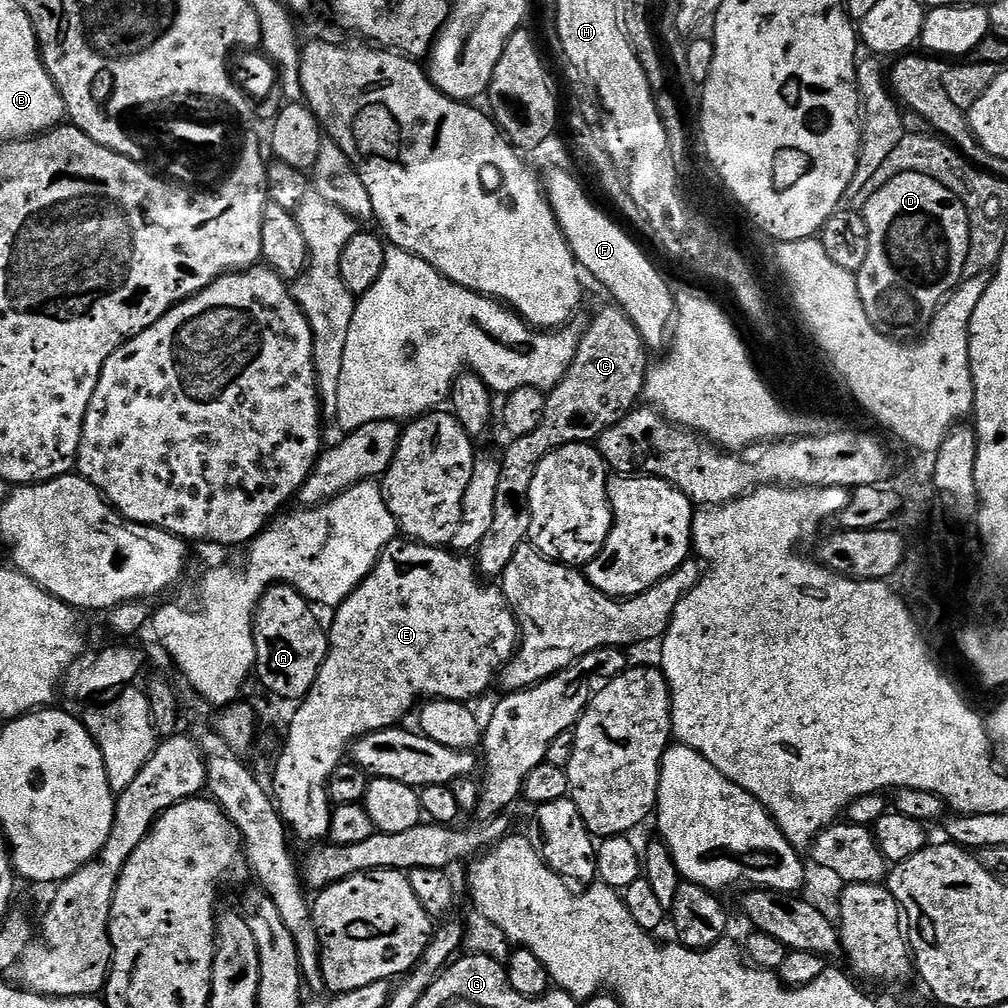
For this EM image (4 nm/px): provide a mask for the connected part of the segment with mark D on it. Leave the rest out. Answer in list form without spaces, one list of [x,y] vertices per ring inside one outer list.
[[[911,172],[910,174],[898,174],[890,182],[886,182],[886,186],[882,186],[882,190],[878,190],[868,199],[868,205],[862,211],[866,218],[866,226],[870,230],[870,250],[866,250],[866,262],[862,266],[862,270],[855,273],[855,278],[858,294],[862,298],[862,306],[866,310],[866,318],[870,318],[870,322],[876,327],[876,331],[884,336],[889,336],[891,340],[899,340],[901,342],[915,341],[917,338],[923,337],[924,333],[928,331],[928,327],[932,324],[932,319],[935,318],[941,306],[944,305],[944,301],[960,285],[961,280],[965,279],[966,254],[972,245],[966,206],[962,206],[959,198],[954,194],[950,194],[950,190],[946,190],[946,186],[942,186],[942,182],[934,182],[934,178],[930,178],[926,174],[914,174]]]

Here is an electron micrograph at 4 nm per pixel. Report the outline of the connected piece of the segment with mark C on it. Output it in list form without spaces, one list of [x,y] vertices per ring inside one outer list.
[[[618,306],[604,308],[592,320],[592,325],[582,334],[580,349],[570,370],[558,382],[556,388],[547,393],[542,422],[538,430],[515,437],[512,445],[502,455],[502,467],[498,478],[498,502],[494,504],[494,523],[490,534],[482,538],[474,552],[474,563],[481,577],[503,577],[514,550],[528,540],[530,530],[530,484],[538,464],[551,451],[568,443],[589,443],[599,441],[610,426],[622,422],[633,408],[641,403],[644,385],[648,383],[648,355],[650,349],[634,322]]]

